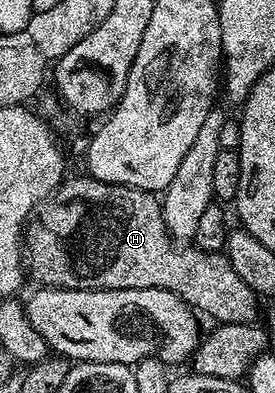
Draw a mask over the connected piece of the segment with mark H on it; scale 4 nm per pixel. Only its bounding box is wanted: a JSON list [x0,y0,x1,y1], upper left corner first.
[23,174,259,325]

